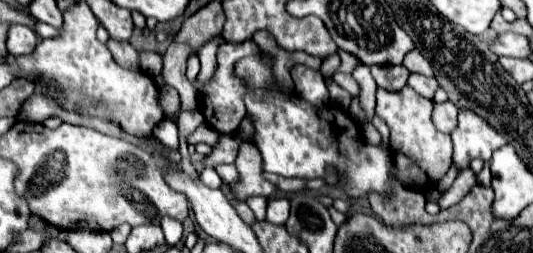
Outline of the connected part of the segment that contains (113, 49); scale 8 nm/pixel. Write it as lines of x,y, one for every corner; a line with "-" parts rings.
109,38
106,45
118,65
130,70
140,70
138,53
129,42

